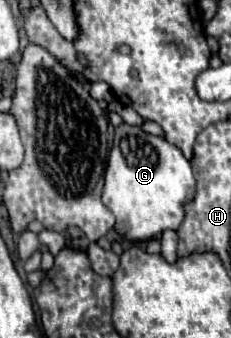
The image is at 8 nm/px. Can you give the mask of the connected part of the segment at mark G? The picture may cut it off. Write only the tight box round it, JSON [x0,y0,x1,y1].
[103,123,195,241]

